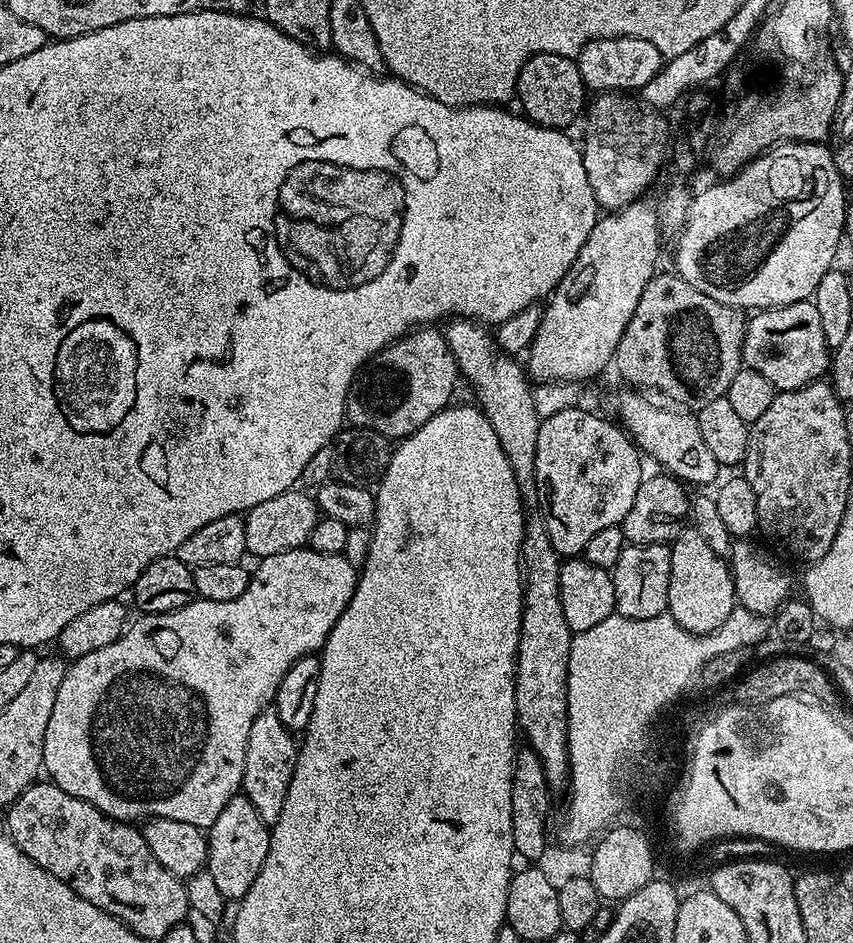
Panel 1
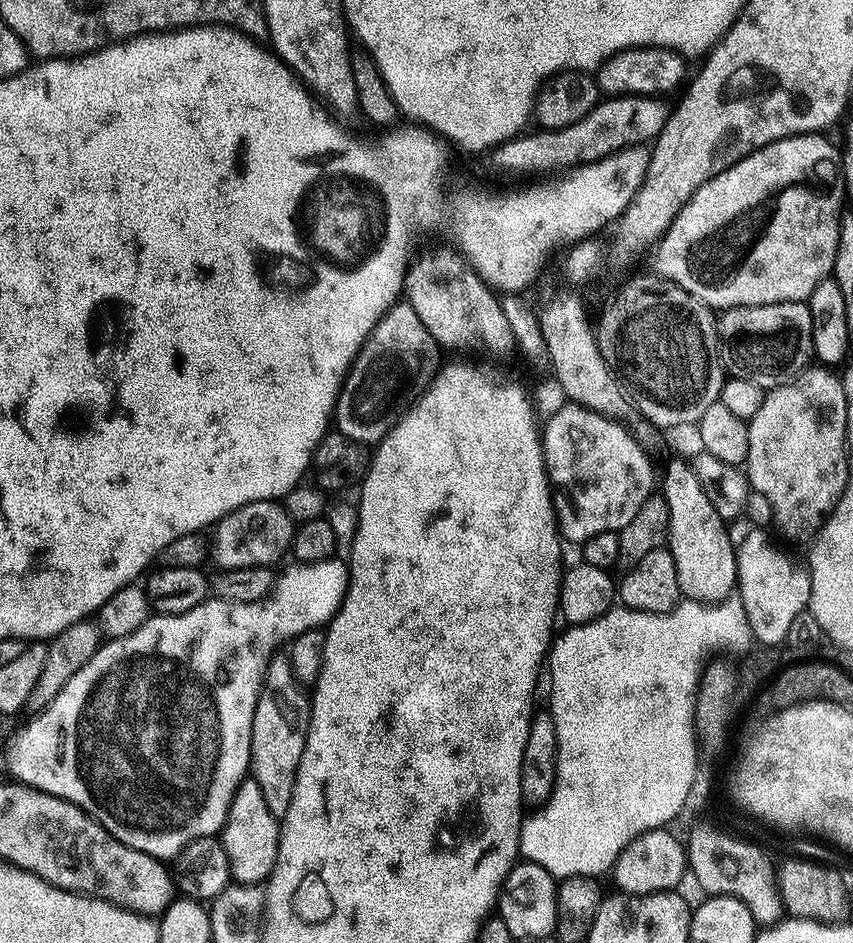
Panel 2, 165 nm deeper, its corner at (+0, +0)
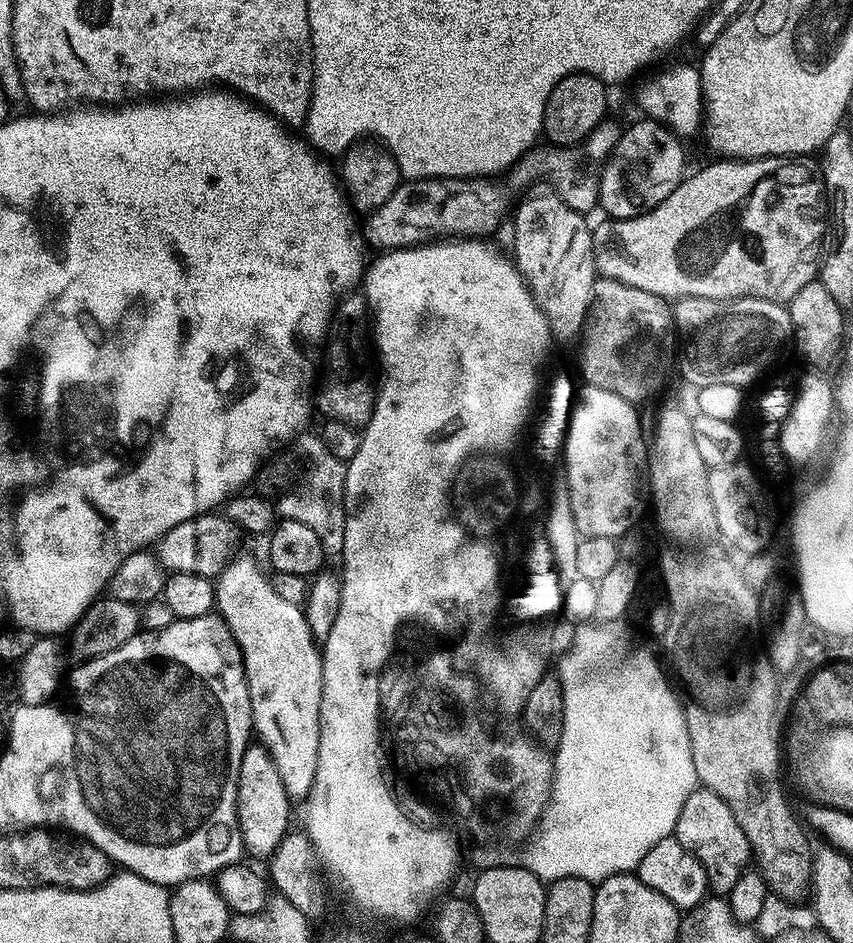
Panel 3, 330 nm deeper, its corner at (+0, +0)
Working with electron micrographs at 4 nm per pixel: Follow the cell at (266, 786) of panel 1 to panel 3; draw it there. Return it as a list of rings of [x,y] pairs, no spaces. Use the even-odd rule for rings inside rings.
[[[233,559],[222,573],[219,574],[215,581],[216,585],[216,603],[215,611],[223,616],[224,621],[228,623],[228,629],[231,630],[232,636],[236,639],[236,645],[240,648],[240,653],[244,659],[244,669],[246,670],[246,678],[248,679],[248,689],[250,690],[250,706],[252,707],[252,727],[255,735],[258,737],[259,743],[270,754],[270,758],[274,762],[274,766],[278,766],[278,778],[282,778],[282,786],[286,790],[289,801],[299,802],[307,801],[310,790],[314,786],[314,774],[318,770],[318,744],[320,742],[320,707],[322,706],[322,670],[324,669],[324,658],[318,642],[310,634],[310,626],[304,617],[303,607],[294,602],[286,602],[278,595],[274,594],[274,588],[266,575],[260,573],[260,568],[252,560],[236,560]]]

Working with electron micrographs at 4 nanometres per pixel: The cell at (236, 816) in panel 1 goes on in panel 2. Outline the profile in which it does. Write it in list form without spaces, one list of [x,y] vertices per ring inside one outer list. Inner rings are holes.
[[[246,778],[240,783],[230,802],[228,821],[222,829],[222,843],[226,850],[226,858],[230,858],[233,881],[237,884],[263,885],[274,870],[279,841],[280,820],[274,814],[270,814],[270,806],[266,806],[262,786],[256,780]]]

